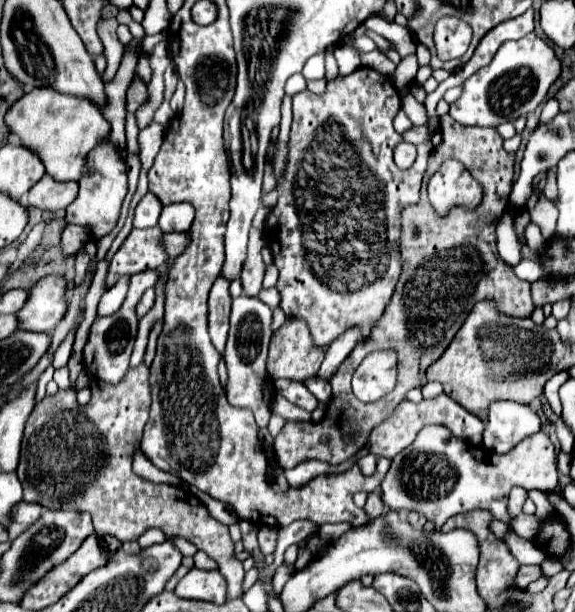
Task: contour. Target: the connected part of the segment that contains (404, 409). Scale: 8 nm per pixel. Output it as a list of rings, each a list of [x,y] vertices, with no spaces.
[[[440,393],[434,399],[422,399],[420,403],[412,403],[412,401],[402,401],[396,411],[382,421],[380,425],[375,427],[368,439],[368,449],[370,453],[378,455],[378,457],[394,457],[396,453],[400,453],[402,449],[406,449],[418,435],[418,431],[424,425],[430,423],[444,423],[452,433],[456,433],[456,437],[472,443],[472,445],[480,445],[482,443],[482,433],[484,433],[484,423],[468,413],[462,405],[458,405],[454,399],[450,399],[446,393]]]

